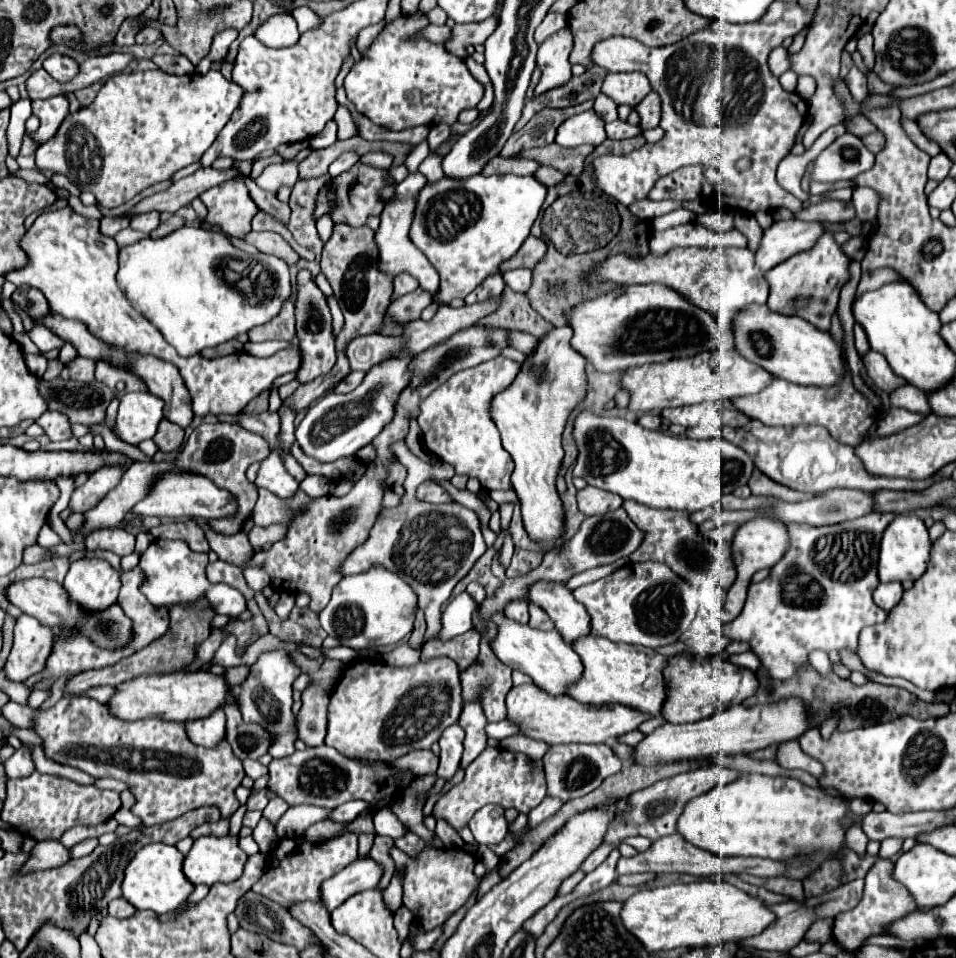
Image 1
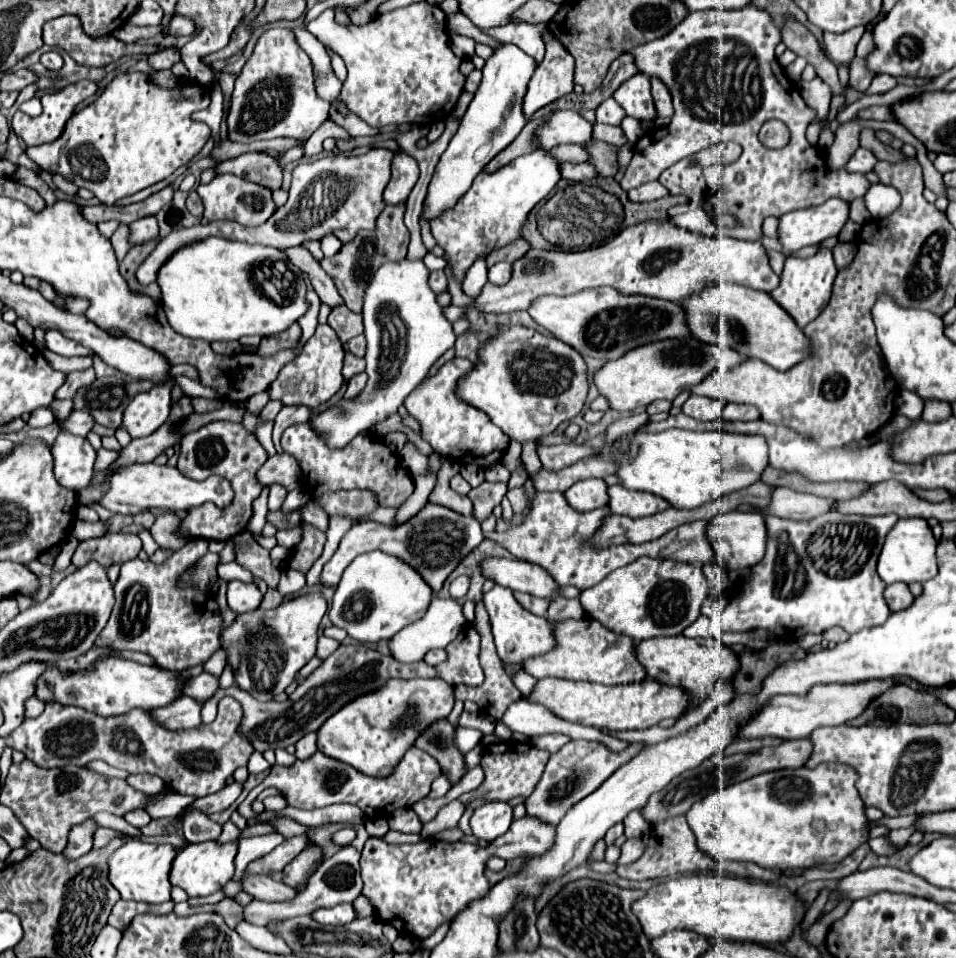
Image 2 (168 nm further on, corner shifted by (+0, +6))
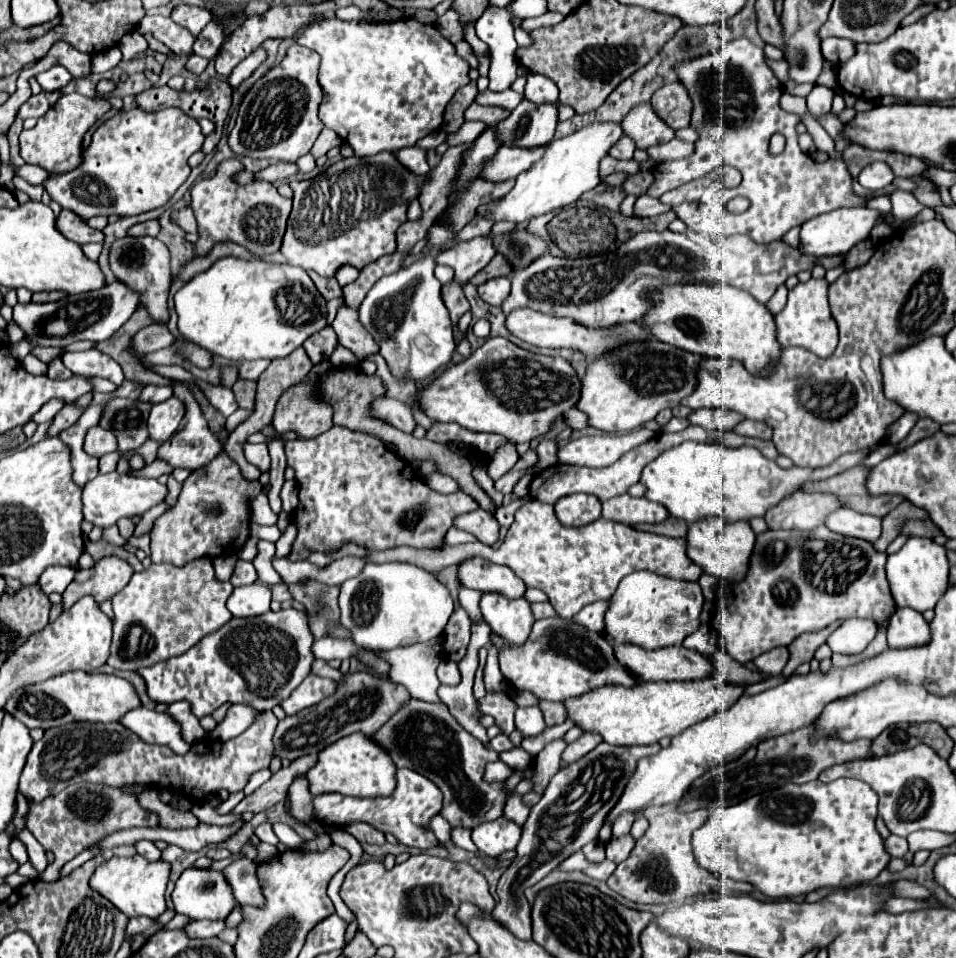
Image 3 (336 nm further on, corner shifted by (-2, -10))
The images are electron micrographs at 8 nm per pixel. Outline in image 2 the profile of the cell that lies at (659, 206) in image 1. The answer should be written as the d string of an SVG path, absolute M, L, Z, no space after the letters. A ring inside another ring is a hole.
M647 182L635 190L629 192L629 200L631 202L653 202L659 200L663 196L667 196L667 188L661 182Z

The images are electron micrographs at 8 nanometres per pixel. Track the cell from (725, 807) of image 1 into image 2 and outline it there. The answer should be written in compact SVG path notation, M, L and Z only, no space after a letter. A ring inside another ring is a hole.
M819 764L815 770L775 770L719 788L695 802L685 814L689 828L697 836L699 850L715 860L755 862L763 868L811 868L815 864L839 862L859 844L867 842L865 806L855 788L857 772L847 764Z

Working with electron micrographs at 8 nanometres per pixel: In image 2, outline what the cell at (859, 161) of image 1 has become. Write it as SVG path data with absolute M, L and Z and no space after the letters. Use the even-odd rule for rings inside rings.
M857 148L853 152L853 156L847 160L845 170L847 172L861 172L861 174L865 174L865 172L873 170L875 162L877 162L877 158L873 156L873 152L869 152L867 148Z

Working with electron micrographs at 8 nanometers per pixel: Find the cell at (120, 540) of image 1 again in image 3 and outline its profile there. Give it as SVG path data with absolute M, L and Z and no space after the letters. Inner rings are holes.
M117 556L101 558L97 560L95 568L79 570L75 574L73 582L63 592L63 610L71 608L83 596L93 596L97 604L111 600L117 592L121 592L127 586L131 576L133 570L125 560Z

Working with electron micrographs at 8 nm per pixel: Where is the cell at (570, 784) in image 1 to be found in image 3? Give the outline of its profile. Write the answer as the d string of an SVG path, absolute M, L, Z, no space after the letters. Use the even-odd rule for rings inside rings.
M603 742L587 756L569 764L553 776L549 788L545 788L543 798L531 808L531 814L523 824L523 836L517 844L517 858L505 870L497 884L499 904L493 910L497 922L501 922L517 938L531 940L531 906L523 896L523 890L539 882L549 872L553 872L561 864L561 860L569 858L569 854L575 854L585 844L597 840L597 834L605 824L605 816L621 798L625 784L637 768L637 762L643 756L651 756L659 750L659 744L611 746ZM593 774L595 780L591 782Z

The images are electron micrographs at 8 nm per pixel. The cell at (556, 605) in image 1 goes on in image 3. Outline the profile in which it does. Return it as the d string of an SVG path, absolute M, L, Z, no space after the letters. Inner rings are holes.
M469 558L459 564L459 582L479 592L501 592L507 598L521 598L525 582L507 566L493 564L481 558Z

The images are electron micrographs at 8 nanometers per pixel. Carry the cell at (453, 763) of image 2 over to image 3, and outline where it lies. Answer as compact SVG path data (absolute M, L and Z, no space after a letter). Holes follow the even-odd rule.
M413 700L395 712L377 732L371 734L371 740L379 742L383 750L389 750L389 756L397 768L409 768L439 786L443 792L443 810L441 816L453 828L469 828L495 820L503 816L507 802L505 782L485 782L483 772L485 764L495 762L499 754L487 750L477 738L473 738L459 722L451 716L447 706L429 704L423 700Z

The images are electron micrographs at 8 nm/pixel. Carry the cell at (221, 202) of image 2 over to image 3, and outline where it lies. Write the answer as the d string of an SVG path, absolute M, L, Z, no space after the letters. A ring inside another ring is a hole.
M227 158L217 166L215 176L197 182L191 188L191 208L197 218L199 240L195 242L195 256L207 256L217 242L235 242L255 256L267 256L281 248L287 218L291 212L291 198L283 198L269 182L253 182L241 186L233 180L243 166L237 158Z

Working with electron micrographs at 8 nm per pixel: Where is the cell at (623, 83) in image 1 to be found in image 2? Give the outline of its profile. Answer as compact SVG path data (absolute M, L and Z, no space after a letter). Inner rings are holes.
M637 72L631 80L625 80L613 94L619 106L637 120L651 120L655 118L655 106L651 98L651 82L649 76Z

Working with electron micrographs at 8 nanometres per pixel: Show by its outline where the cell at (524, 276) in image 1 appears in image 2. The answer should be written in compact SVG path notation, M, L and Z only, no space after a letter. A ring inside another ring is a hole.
M499 262L489 268L489 282L507 284L507 280L511 280L511 264L509 262Z

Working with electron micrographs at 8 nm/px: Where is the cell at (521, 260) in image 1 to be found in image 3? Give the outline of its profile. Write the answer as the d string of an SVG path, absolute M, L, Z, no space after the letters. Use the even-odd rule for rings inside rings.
M495 254L495 256L491 258L491 262L489 262L481 272L477 272L477 274L471 278L471 284L479 286L479 284L483 284L483 282L487 282L487 280L491 280L491 278L507 276L507 274L511 274L509 262L507 262L501 254Z

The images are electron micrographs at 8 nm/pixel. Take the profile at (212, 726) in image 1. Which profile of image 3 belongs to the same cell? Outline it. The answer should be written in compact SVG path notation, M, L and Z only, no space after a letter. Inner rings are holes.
M141 706L135 708L133 712L127 712L119 722L133 734L137 734L143 742L165 744L177 754L185 754L191 748L189 744L183 742L179 734L179 724L169 714L147 710Z

